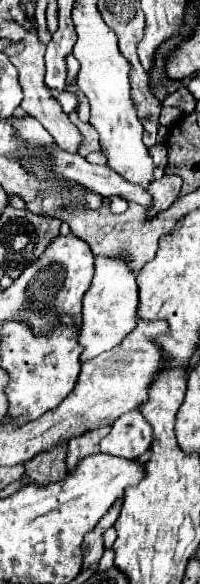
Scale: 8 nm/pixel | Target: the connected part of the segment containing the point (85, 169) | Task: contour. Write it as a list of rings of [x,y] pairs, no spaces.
[[[61,148],[53,150],[55,156],[55,170],[69,180],[75,180],[93,192],[101,194],[103,198],[123,198],[127,202],[137,202],[145,208],[153,206],[153,196],[143,188],[133,182],[125,182],[117,172],[113,172],[109,166],[95,166],[89,164],[83,156],[79,154],[69,154],[63,152]]]

